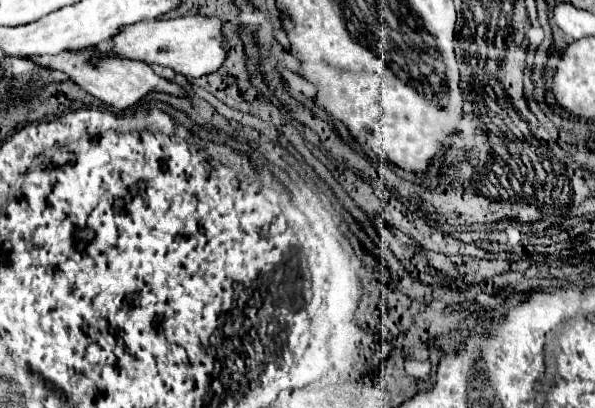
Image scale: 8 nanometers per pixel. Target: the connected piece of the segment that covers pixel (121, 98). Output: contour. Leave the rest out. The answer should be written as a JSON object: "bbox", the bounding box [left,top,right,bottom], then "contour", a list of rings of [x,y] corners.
{"bbox":[33,50,189,110],"contour":[[[85,50],[85,52],[61,52],[57,56],[41,56],[41,58],[33,58],[33,60],[45,64],[47,68],[65,72],[83,90],[87,90],[95,98],[99,98],[105,104],[115,106],[119,110],[127,110],[127,108],[135,106],[143,96],[147,96],[151,92],[165,92],[165,94],[179,96],[179,98],[187,98],[189,96],[183,86],[179,86],[179,84],[175,84],[175,82],[159,76],[157,72],[153,72],[153,68],[149,64],[141,64],[137,60],[109,58],[109,60],[99,60],[97,66],[91,66],[87,62],[89,60],[89,50]]]}

